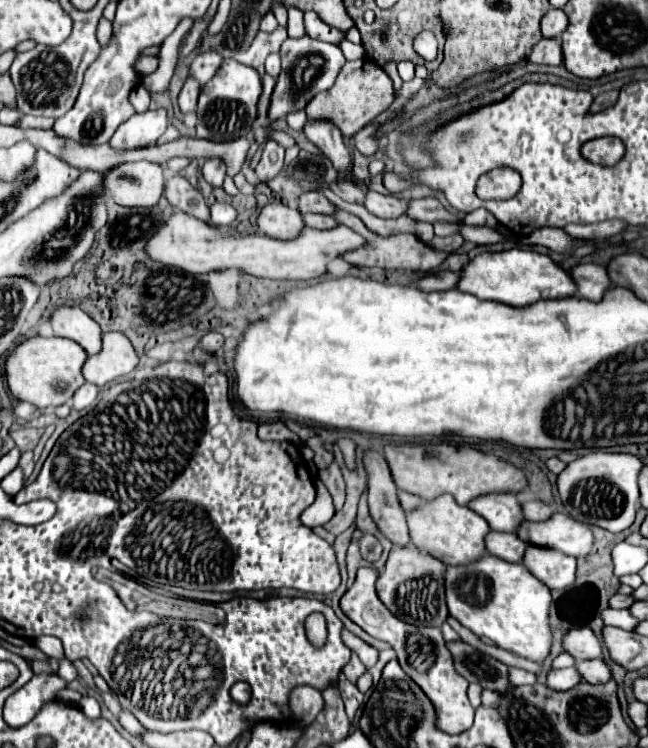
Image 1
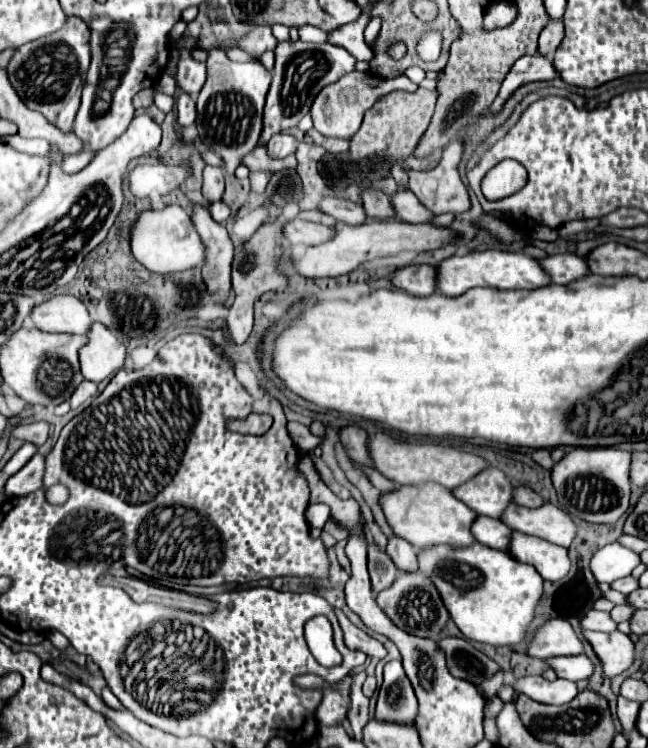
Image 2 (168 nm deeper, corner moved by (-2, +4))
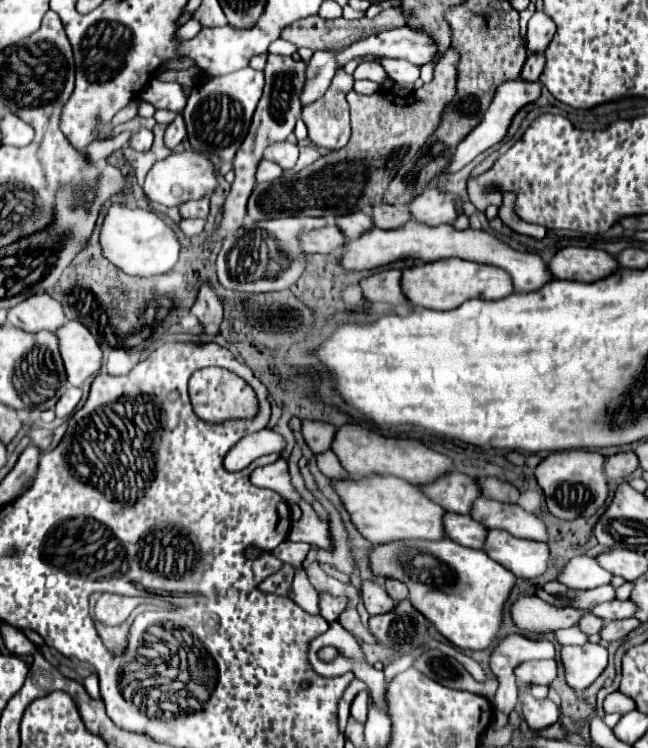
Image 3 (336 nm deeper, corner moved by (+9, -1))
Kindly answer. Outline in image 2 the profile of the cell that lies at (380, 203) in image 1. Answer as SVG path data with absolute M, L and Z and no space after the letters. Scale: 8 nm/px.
M398 191L392 197L392 205L398 217L408 223L428 223L434 217L434 213L428 211L428 207L424 207L412 191Z

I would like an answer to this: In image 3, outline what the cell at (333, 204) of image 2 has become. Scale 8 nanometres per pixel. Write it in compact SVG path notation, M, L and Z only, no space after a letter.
M351 212L337 218L337 228L345 234L345 238L357 238L357 234L363 234L363 230L373 228L373 220L365 212Z

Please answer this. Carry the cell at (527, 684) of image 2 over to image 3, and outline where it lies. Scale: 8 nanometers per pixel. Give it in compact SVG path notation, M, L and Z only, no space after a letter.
M529 692L521 694L521 712L531 732L537 732L559 720L559 706L551 698L535 698Z

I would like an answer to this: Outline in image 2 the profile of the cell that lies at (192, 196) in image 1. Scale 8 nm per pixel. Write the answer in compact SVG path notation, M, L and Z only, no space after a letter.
M194 205L192 221L200 233L200 239L204 241L204 247L208 247L208 257L202 265L202 279L208 287L208 293L230 293L230 265L234 245L228 237L228 231L210 217L206 207L200 205Z

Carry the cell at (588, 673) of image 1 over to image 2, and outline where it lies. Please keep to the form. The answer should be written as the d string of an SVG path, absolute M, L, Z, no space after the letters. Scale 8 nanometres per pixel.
M572 655L572 657L550 657L546 659L548 667L552 667L556 671L556 675L560 679L568 679L568 681L580 681L580 679L588 679L592 675L592 661L586 655Z

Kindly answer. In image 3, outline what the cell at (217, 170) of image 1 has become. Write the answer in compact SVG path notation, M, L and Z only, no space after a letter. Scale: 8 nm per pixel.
M209 196L201 198L201 200L191 200L179 206L181 218L207 218L209 214Z

